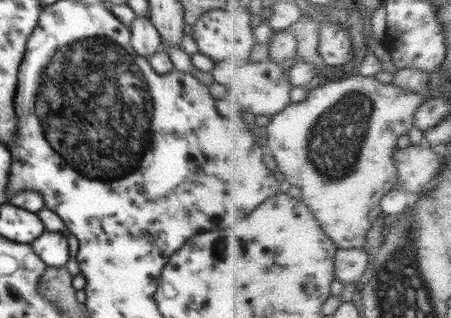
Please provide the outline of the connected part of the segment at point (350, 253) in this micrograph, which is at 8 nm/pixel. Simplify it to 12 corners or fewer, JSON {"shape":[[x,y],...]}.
{"shape":[[367,248],[338,250],[336,274],[342,283],[360,282],[368,272]]}

